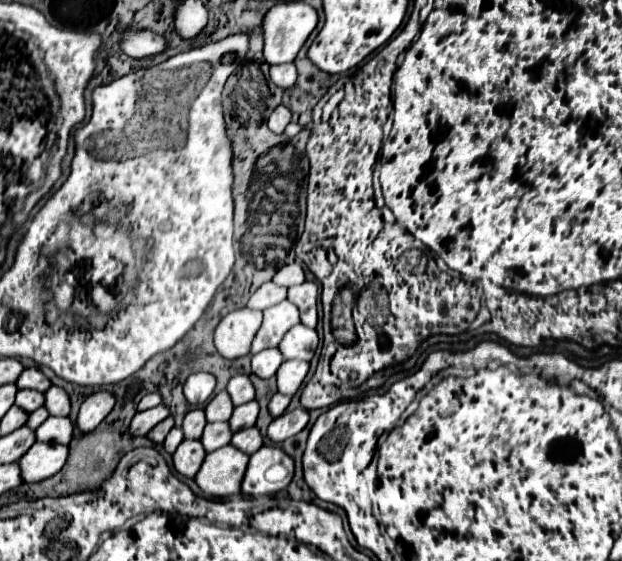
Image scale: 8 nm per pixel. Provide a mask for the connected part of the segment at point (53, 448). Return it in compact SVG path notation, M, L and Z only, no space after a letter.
M36 441L30 447L30 453L18 461L22 469L22 479L26 483L44 481L52 475L56 475L68 459L68 445L54 445L54 443L42 443Z

